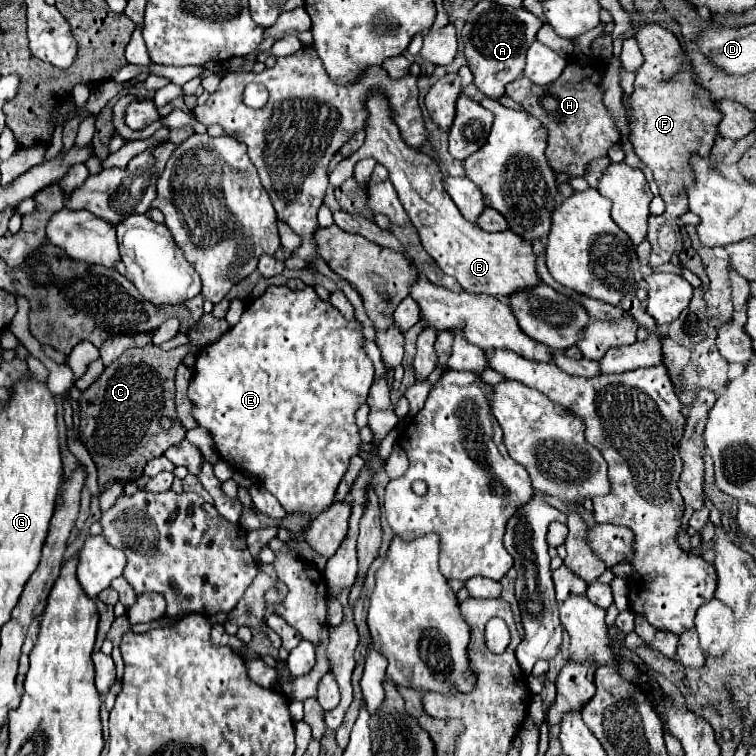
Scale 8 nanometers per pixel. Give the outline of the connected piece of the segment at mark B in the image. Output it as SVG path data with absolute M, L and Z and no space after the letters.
M372 93L368 97L366 105L370 117L366 125L366 141L364 145L350 155L348 159L342 159L336 169L330 173L330 183L334 187L342 185L346 179L352 177L354 165L358 159L372 157L378 163L382 163L388 173L390 181L398 193L398 199L402 207L406 209L412 225L416 227L420 235L420 243L426 249L428 255L434 257L438 267L454 277L466 293L486 293L492 297L508 297L516 291L536 287L542 281L536 273L536 255L532 251L532 245L514 235L512 231L500 231L500 233L488 233L482 231L476 223L470 223L462 217L458 207L448 199L444 187L442 187L442 173L434 159L424 155L422 151L416 151L408 147L398 127L392 121L392 113L388 109L388 101L382 93Z

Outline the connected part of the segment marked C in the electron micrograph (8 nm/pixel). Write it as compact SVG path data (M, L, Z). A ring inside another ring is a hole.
M144 345L144 347L130 347L126 349L114 363L110 363L104 373L94 381L78 399L80 405L80 439L84 447L88 449L92 461L96 463L98 469L98 487L104 487L112 479L116 481L136 481L142 477L144 465L150 459L156 459L164 455L164 451L172 445L178 445L184 437L186 431L182 425L176 421L176 411L174 411L174 373L178 363L186 357L186 347L178 347L172 351L162 351L160 345ZM160 417L172 417L174 427L170 431L160 429L158 421Z

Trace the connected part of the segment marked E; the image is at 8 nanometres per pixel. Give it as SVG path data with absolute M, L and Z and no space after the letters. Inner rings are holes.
M286 285L268 287L264 291L264 295L260 295L258 299L254 299L250 303L250 307L246 307L246 311L242 313L242 319L236 327L228 329L218 341L214 341L198 351L196 363L194 363L194 377L188 387L188 399L194 405L192 417L196 419L196 427L204 427L212 435L218 454L236 471L242 472L244 469L248 473L254 473L262 481L262 485L280 501L280 505L286 511L304 511L306 515L322 513L324 509L328 509L334 503L334 493L336 493L336 487L338 487L342 475L348 469L348 461L350 461L350 457L358 455L358 445L362 443L360 435L358 435L354 413L358 411L358 407L362 403L366 403L370 385L374 381L374 365L372 365L370 357L366 355L366 351L362 349L362 341L364 341L364 335L362 335L360 323L356 319L352 319L352 321L344 319L340 315L340 311L334 311L334 307L330 307L328 301L322 301L312 287L304 287L302 291L292 291Z

